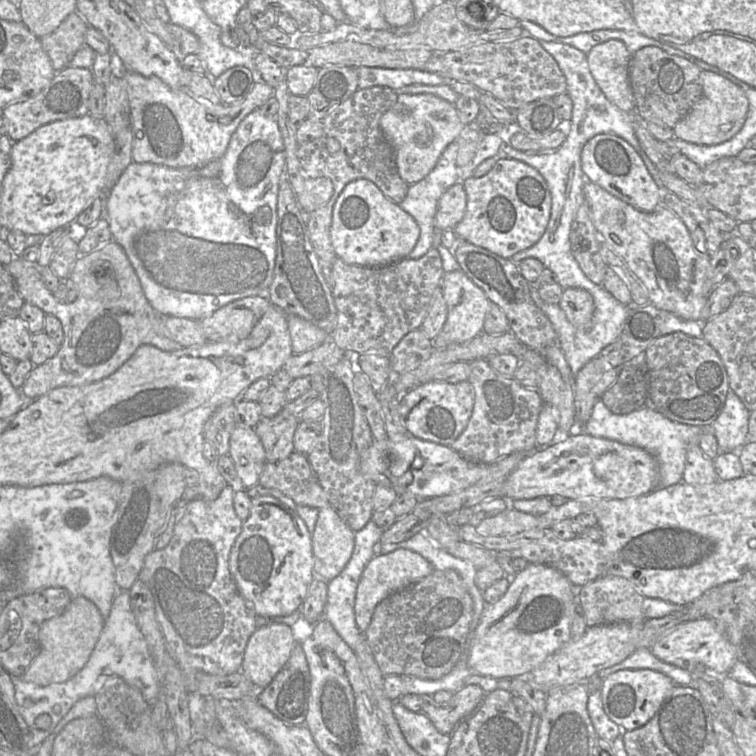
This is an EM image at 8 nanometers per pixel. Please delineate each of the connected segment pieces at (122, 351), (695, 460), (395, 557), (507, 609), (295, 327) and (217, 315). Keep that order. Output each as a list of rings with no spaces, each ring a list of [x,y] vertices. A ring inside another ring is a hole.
[[[114,241],[76,260],[70,279],[78,289],[78,296],[71,303],[61,303],[47,289],[41,274],[20,257],[15,257],[6,269],[13,277],[24,301],[37,306],[46,315],[57,317],[63,327],[64,339],[54,357],[36,365],[27,376],[20,391],[36,399],[49,391],[64,386],[80,386],[97,382],[117,371],[142,345],[152,345],[163,351],[176,351],[180,344],[169,337],[162,317],[146,299],[139,278],[124,249]],[[111,267],[118,284],[119,296],[113,300],[99,296],[101,288],[96,271]]]
[[[699,443],[691,445],[686,453],[682,482],[687,484],[710,484],[717,479],[714,460],[704,455]]]
[[[397,549],[388,554],[377,554],[365,567],[357,586],[354,613],[361,633],[369,626],[376,606],[391,594],[417,582],[433,572],[433,565],[421,554],[409,549]]]
[[[529,564],[510,578],[507,592],[492,604],[486,604],[468,652],[468,666],[477,674],[496,680],[526,677],[548,657],[571,640],[571,625],[576,588],[560,571],[544,564]]]
[[[286,315],[294,354],[301,354],[331,340],[323,329],[295,315]]]
[[[246,297],[233,301],[198,321],[209,342],[239,342],[250,335],[271,305],[273,304],[267,298]]]

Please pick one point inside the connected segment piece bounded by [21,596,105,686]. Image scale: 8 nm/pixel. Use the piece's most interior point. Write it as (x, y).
(66, 641)

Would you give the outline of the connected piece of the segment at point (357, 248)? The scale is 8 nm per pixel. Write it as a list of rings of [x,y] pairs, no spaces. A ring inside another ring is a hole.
[[[370,180],[348,183],[334,204],[331,243],[337,257],[349,265],[382,267],[408,258],[419,235],[420,228],[415,219],[399,204],[389,200]]]

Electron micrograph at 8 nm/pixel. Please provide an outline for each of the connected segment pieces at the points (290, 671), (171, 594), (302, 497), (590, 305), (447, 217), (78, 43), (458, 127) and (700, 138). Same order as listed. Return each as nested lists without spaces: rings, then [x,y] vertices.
[[[297,642],[287,662],[256,697],[285,723],[305,725],[309,688],[309,666],[301,643]]]
[[[226,485],[214,501],[200,497],[189,501],[174,526],[169,544],[163,549],[151,551],[145,557],[139,574],[139,579],[148,586],[153,596],[156,619],[167,649],[184,673],[203,671],[223,676],[241,671],[247,642],[258,628],[257,614],[240,594],[229,570],[230,551],[243,525],[234,510],[234,494],[231,485]]]
[[[293,452],[287,458],[266,462],[259,485],[275,489],[299,506],[321,509],[329,505],[328,497],[306,455]]]
[[[581,288],[564,289],[559,306],[568,320],[577,327],[589,324],[595,308],[592,295]]]
[[[463,182],[448,188],[439,199],[435,215],[435,227],[439,230],[454,229],[463,219],[467,206],[467,195]]]
[[[75,11],[54,32],[40,39],[56,73],[68,68],[74,55],[86,45],[88,28],[87,22]]]
[[[399,94],[396,104],[380,121],[382,132],[393,147],[399,175],[408,185],[424,179],[434,169],[443,151],[466,126],[460,121],[454,104],[432,94]]]
[[[701,71],[703,94],[672,129],[674,138],[697,145],[717,145],[733,138],[747,117],[749,102],[744,91],[725,77],[711,71]]]

